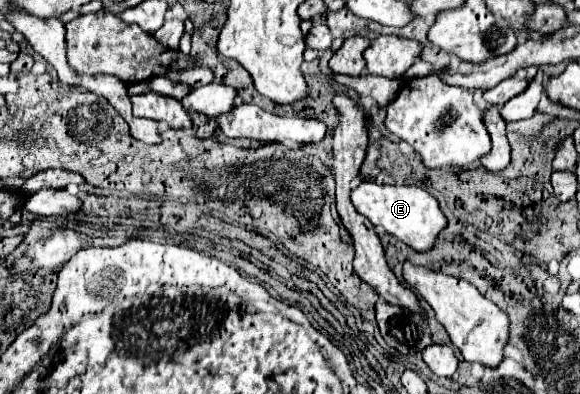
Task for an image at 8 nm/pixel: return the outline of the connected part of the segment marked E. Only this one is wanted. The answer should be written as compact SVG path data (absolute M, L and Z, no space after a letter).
M366 180L352 190L352 204L374 226L382 226L388 234L396 236L416 252L432 250L436 246L438 234L448 226L448 220L442 214L438 200L420 186L386 186Z

